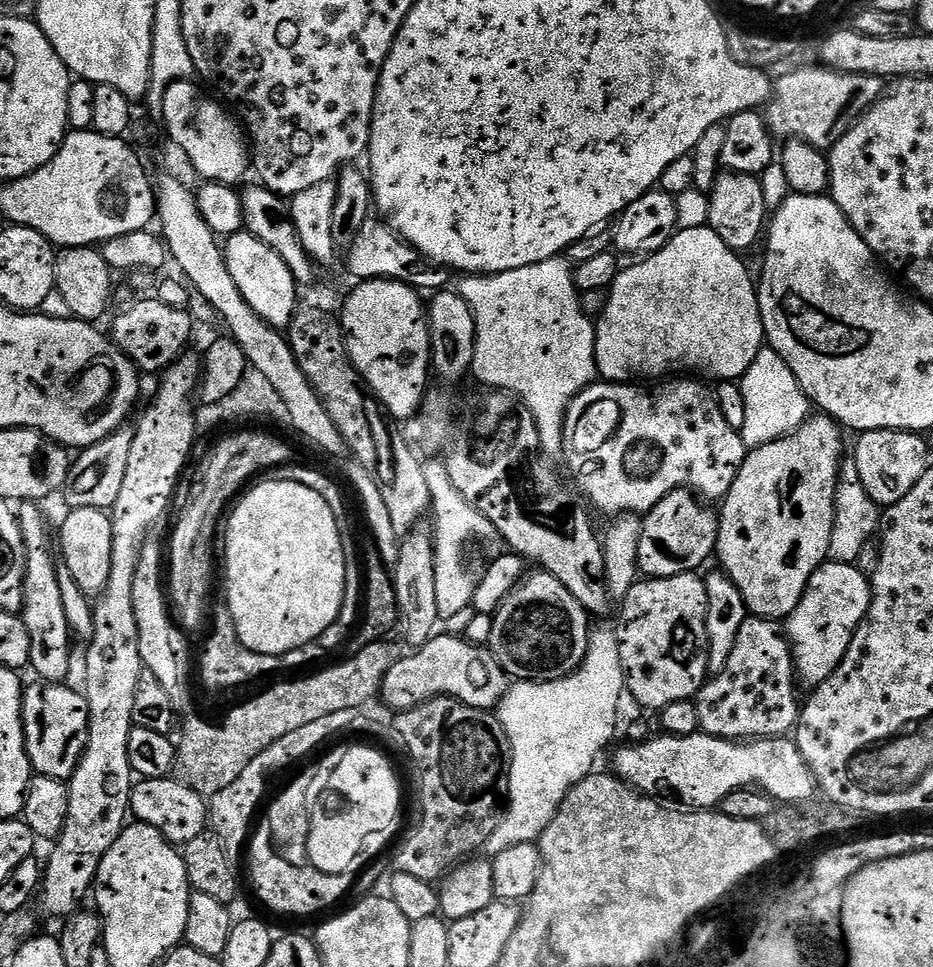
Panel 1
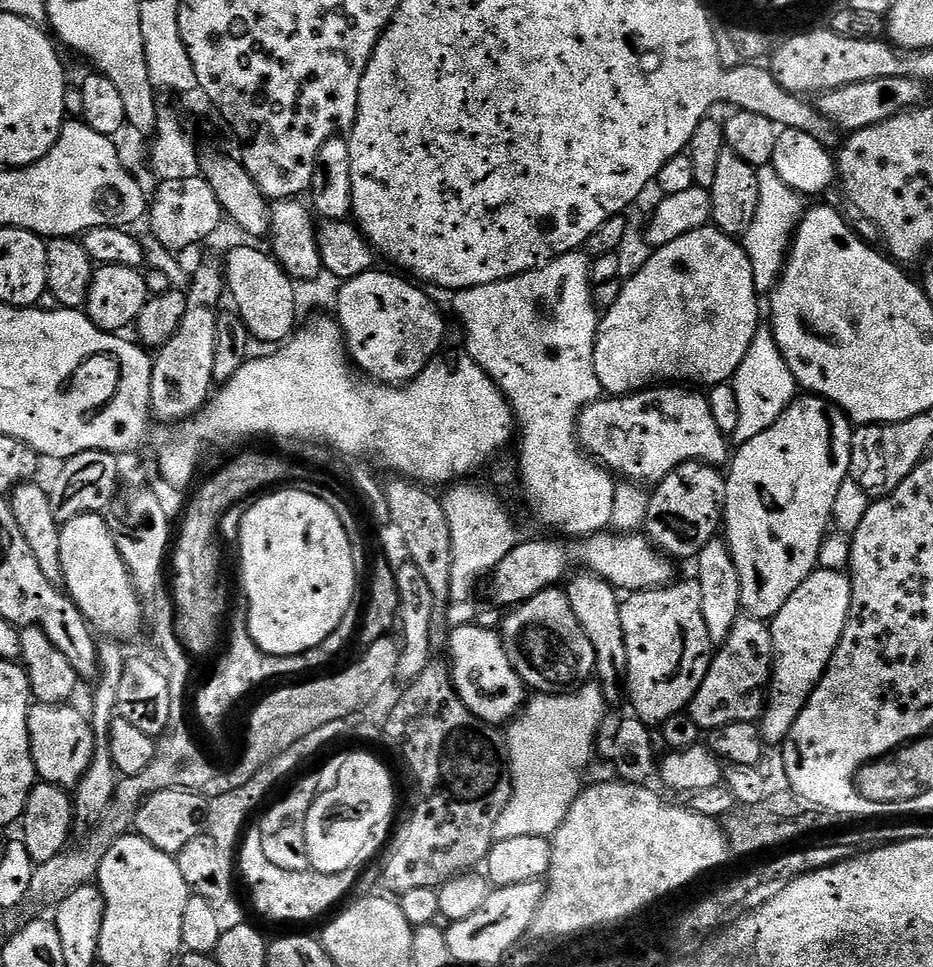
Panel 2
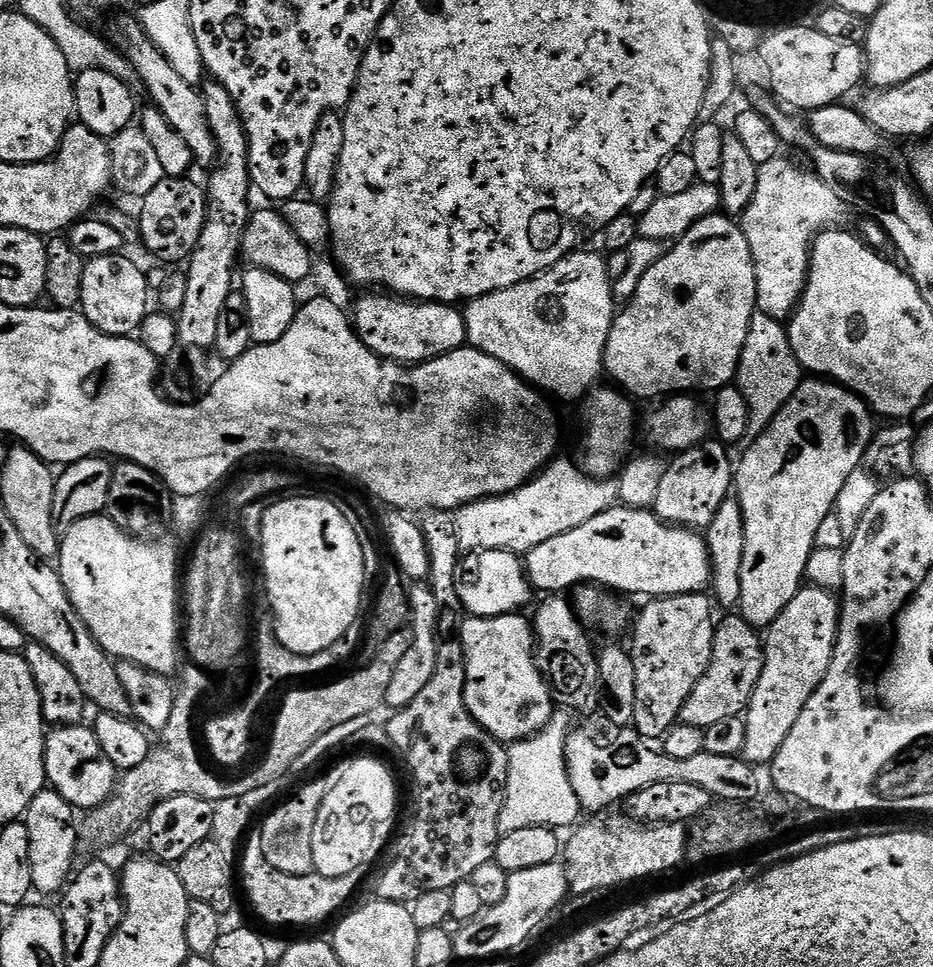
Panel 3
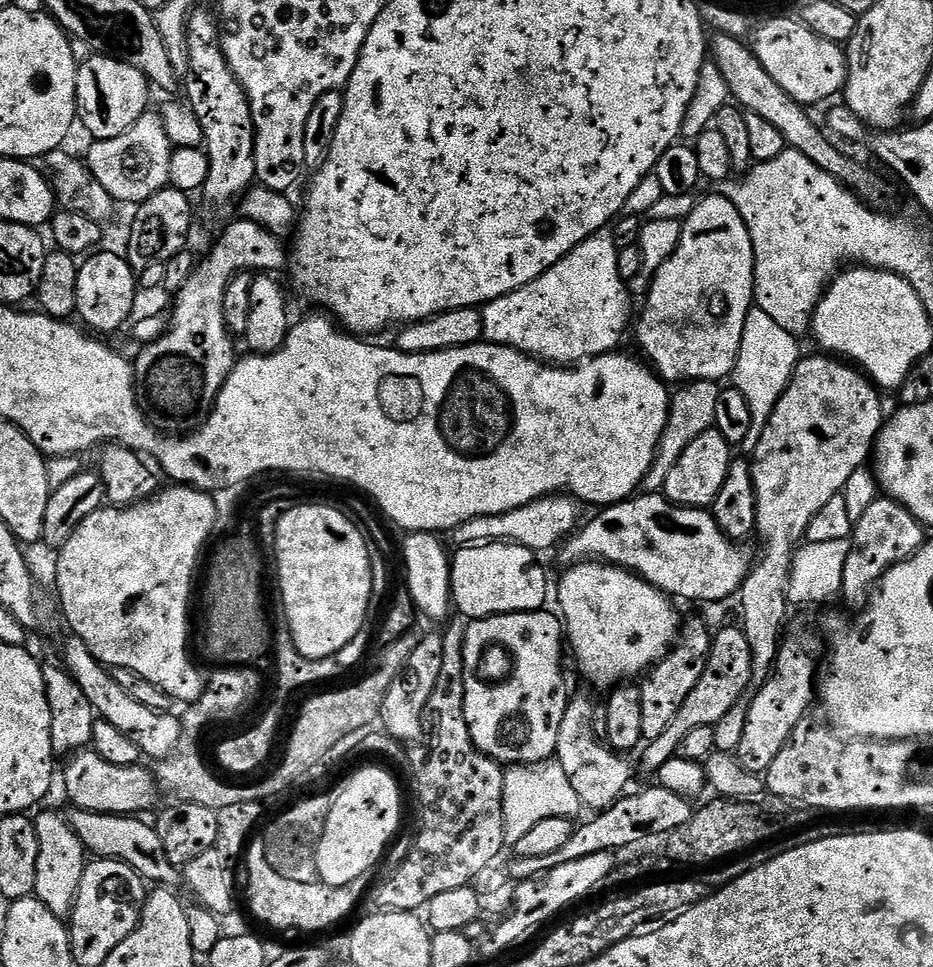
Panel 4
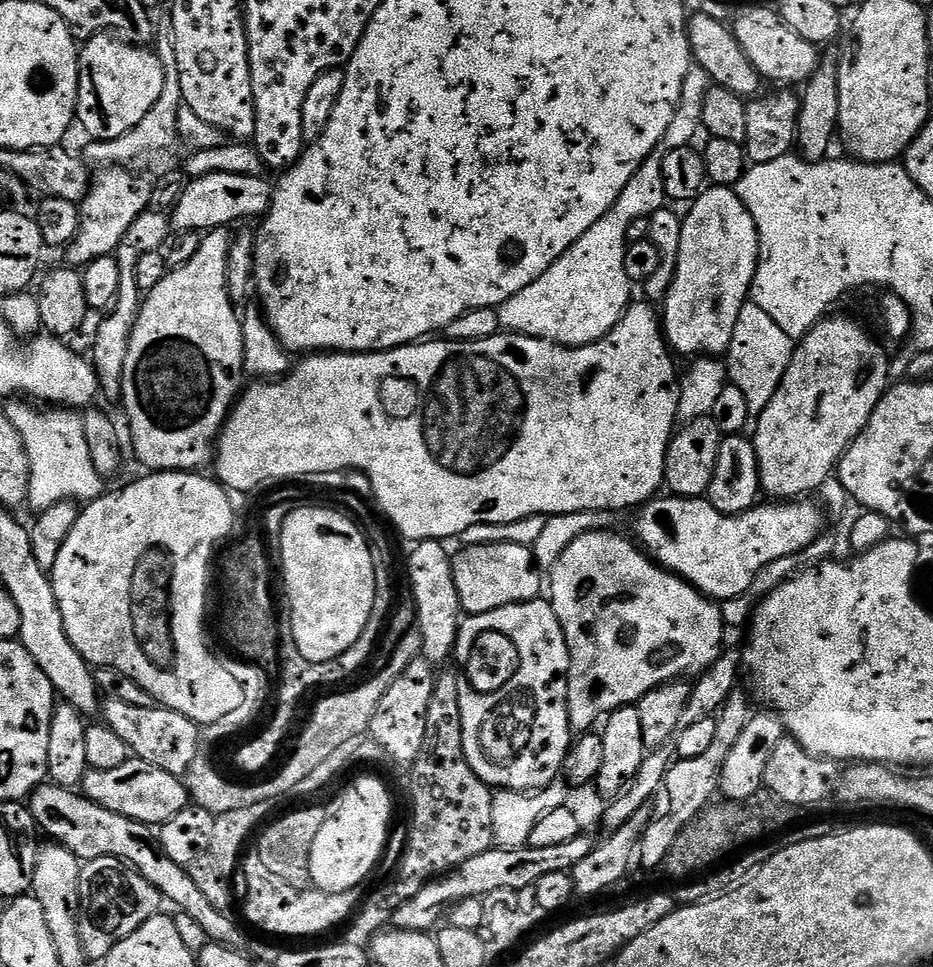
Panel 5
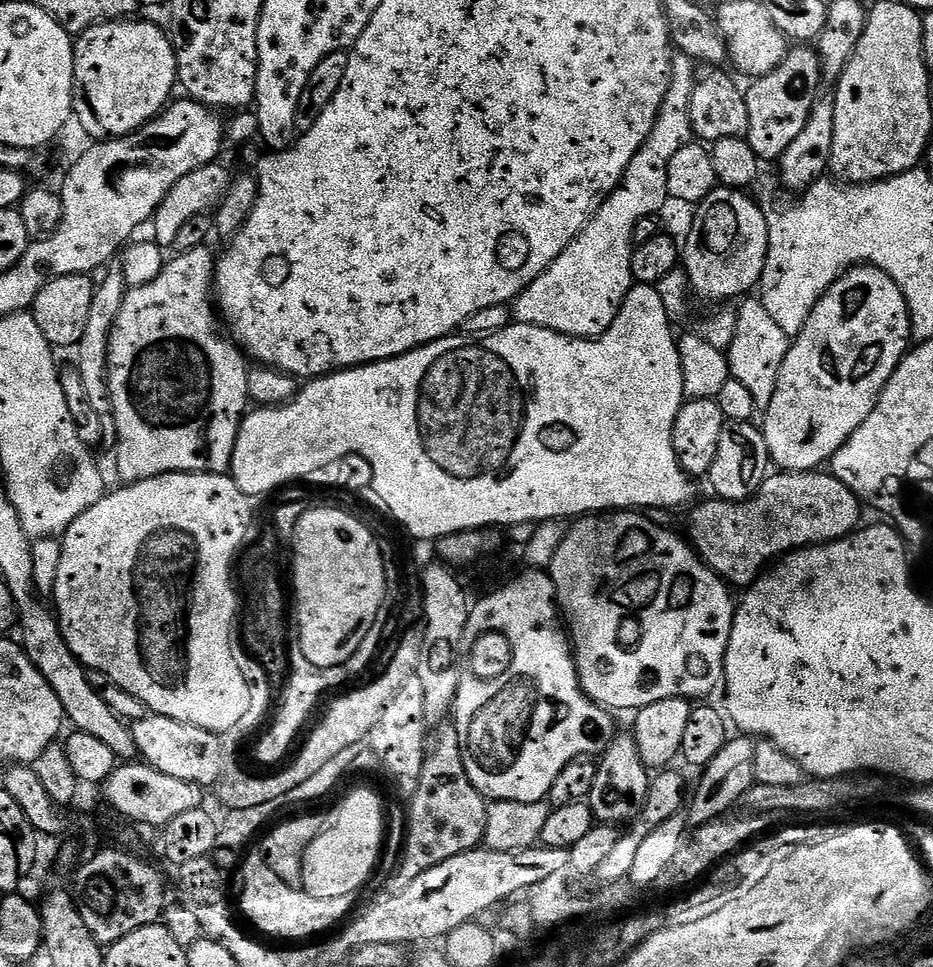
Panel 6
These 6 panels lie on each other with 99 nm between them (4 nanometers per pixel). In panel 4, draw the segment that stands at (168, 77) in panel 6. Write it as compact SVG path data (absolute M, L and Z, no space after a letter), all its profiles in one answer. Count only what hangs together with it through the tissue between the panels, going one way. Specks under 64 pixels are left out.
M92 54L76 69L76 114L97 140L114 139L129 131L145 112L149 111L150 85L134 66L115 56Z

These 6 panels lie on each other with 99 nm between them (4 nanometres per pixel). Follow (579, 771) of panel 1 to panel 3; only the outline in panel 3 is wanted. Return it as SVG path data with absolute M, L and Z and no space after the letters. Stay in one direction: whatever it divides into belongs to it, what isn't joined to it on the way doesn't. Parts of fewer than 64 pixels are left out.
M557 711L541 732L526 740L518 740L508 748L510 770L508 792L504 795L500 815L501 833L526 830L526 826L571 829L581 819L582 809L578 794L574 794L574 786L570 786L568 767L564 761L568 734L573 727L571 718L573 719L567 711Z

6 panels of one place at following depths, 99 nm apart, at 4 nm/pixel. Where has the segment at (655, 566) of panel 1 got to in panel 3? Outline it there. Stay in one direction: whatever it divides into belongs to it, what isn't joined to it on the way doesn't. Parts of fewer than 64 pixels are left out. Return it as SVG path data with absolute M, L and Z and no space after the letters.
M715 438L695 444L684 452L673 455L658 489L654 505L657 516L666 524L678 528L706 530L718 514L718 506L729 499L734 488L734 460L728 457L729 449Z

